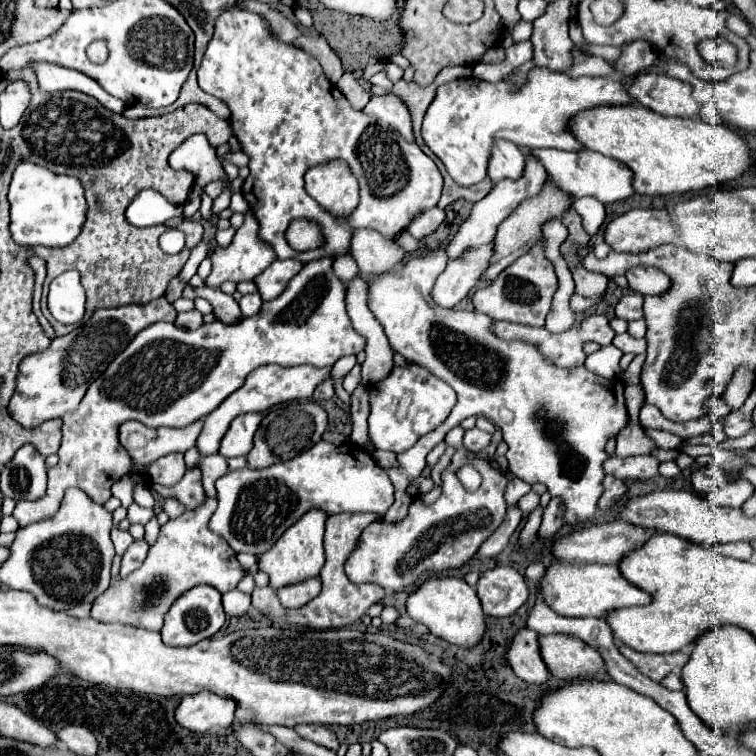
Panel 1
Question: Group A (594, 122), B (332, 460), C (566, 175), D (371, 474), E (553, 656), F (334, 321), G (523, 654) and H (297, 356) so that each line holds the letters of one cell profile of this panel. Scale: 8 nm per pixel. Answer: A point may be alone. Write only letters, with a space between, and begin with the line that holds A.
A
B D
C
E
F H
G

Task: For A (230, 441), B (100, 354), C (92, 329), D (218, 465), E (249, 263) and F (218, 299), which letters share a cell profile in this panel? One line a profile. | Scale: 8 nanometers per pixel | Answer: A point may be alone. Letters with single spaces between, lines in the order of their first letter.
A
B C
D
E
F

